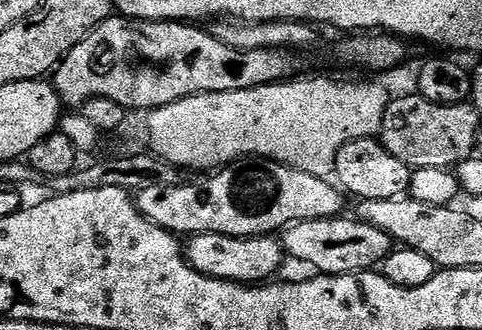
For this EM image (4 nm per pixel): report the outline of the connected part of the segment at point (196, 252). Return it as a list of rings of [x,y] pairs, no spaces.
[[[217,233],[192,235],[186,240],[185,254],[187,263],[197,269],[197,273],[207,275],[210,279],[224,279],[244,285],[266,284],[272,277],[278,276],[275,274],[285,260],[282,242],[265,235],[258,235],[255,239],[238,239]]]

